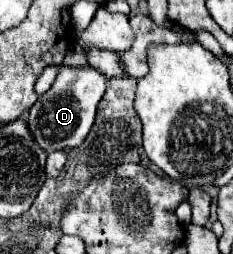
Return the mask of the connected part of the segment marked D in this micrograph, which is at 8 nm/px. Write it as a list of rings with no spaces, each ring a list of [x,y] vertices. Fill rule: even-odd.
[[[60,66],[60,72],[52,88],[38,98],[38,106],[36,108],[32,106],[28,114],[28,124],[36,142],[46,152],[70,150],[80,146],[94,124],[96,106],[102,100],[106,88],[108,88],[108,80],[92,66],[82,66],[82,68]]]

